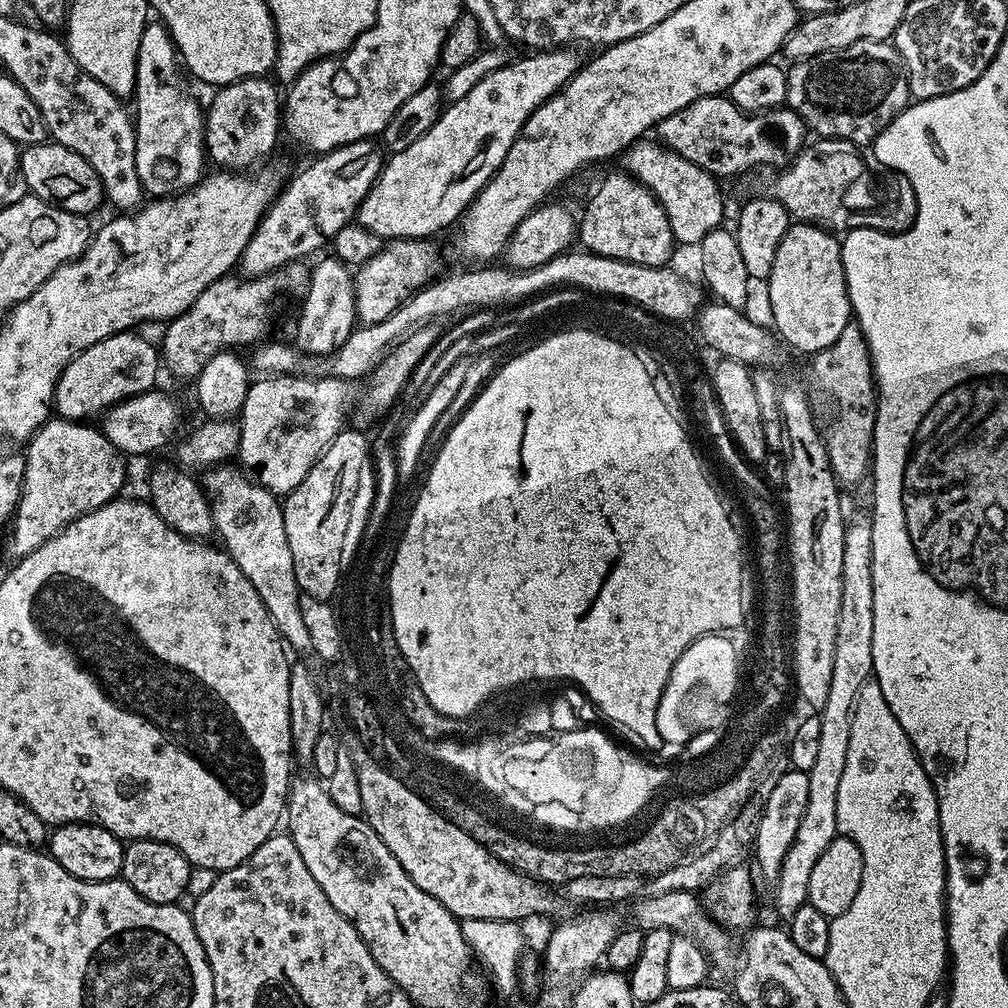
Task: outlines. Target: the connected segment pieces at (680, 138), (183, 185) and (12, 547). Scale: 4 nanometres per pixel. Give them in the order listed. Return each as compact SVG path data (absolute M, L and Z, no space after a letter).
M724 94L703 96L690 102L690 106L657 124L654 132L665 148L677 152L686 162L694 162L694 166L702 166L702 170L717 178L740 176L751 168L783 170L806 144L804 119L791 108L744 112Z
M150 22L142 30L142 42L138 42L138 66L136 67L136 91L134 101L136 100L136 112L134 108L134 127L136 130L136 169L140 179L140 187L144 189L149 197L159 198L161 196L171 196L178 192L185 192L187 188L193 188L198 181L205 175L206 169L206 141L204 138L204 122L206 119L205 109L200 108L200 104L184 89L184 80L180 77L182 73L182 61L176 50L176 43L172 40L172 35L168 33L167 28L159 22Z
M50 418L26 444L24 485L16 507L16 515L10 521L12 541L8 544L9 554L13 558L19 558L38 550L42 542L57 536L65 526L77 520L79 516L85 516L87 512L98 510L102 505L117 499L121 495L120 487L124 484L124 463L126 463L124 453L119 452L105 438L99 427L88 422Z

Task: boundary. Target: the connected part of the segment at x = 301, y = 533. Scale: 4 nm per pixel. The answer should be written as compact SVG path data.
M348 426L330 442L300 485L283 497L286 538L294 558L294 574L305 596L327 601L342 580L340 559L344 556L344 539L352 524L352 503L360 492L360 483L364 483L365 497L375 496L376 474L372 470L369 437Z

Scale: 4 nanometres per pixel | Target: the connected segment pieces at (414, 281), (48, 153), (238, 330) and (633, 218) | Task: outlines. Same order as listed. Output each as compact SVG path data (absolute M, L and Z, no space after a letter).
M428 238L389 240L378 250L378 254L374 254L374 258L355 269L356 319L360 324L373 324L382 322L382 318L390 318L390 314L405 304L413 292L437 279L441 271L440 252L432 243Z
M55 142L27 145L20 153L20 173L24 187L31 195L45 200L55 208L73 212L79 216L91 217L99 204L105 203L104 187L94 174L94 166L74 150Z
M297 262L287 267L277 268L276 271L255 278L241 278L236 274L223 276L221 280L215 280L190 306L188 311L173 320L167 321L164 332L164 348L162 344L162 364L176 376L188 382L195 381L198 374L202 374L202 366L214 358L216 352L225 346L236 346L232 344L248 344L255 346L265 339L268 328L260 324L260 319L268 312L272 299L279 292L287 288L305 287L310 275L307 267Z
M623 170L612 172L596 188L596 193L584 208L584 217L578 220L578 240L587 251L615 260L629 260L659 268L667 265L672 256L674 241L670 222L664 208L652 195L652 191L639 184Z

